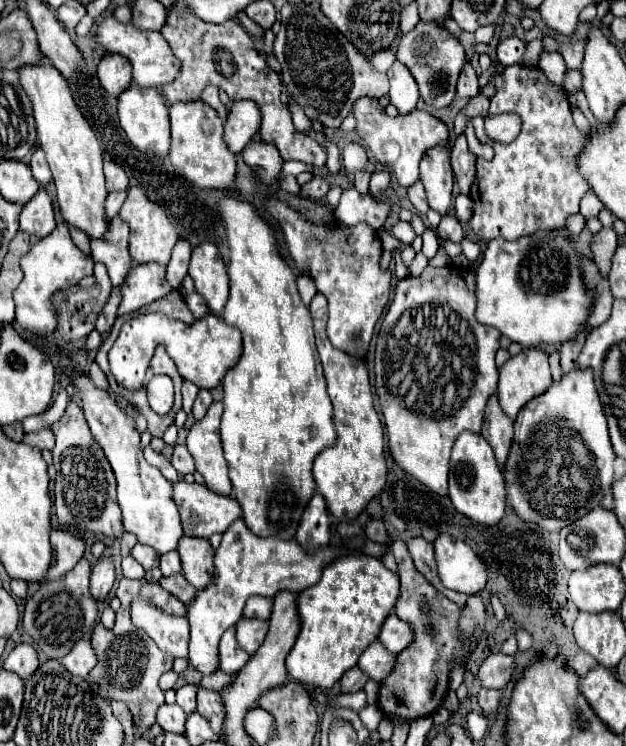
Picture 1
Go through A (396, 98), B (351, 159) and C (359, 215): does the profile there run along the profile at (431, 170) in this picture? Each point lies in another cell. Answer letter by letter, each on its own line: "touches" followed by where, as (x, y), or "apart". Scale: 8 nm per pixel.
A: apart
B: apart
C: apart

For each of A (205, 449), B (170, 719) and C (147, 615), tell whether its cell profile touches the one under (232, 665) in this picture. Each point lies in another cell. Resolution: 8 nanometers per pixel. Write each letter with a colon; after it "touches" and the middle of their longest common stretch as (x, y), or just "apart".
A: apart
B: apart
C: apart

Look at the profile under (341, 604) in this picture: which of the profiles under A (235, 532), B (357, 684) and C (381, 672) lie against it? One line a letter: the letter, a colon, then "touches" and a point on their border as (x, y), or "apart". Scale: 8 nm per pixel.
A: touches (321, 574)
B: touches (346, 671)
C: touches (364, 650)

